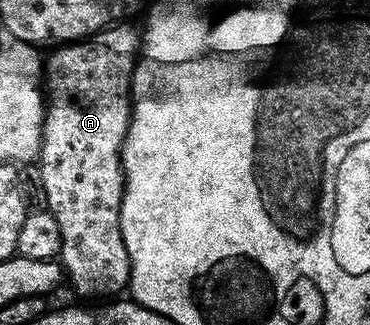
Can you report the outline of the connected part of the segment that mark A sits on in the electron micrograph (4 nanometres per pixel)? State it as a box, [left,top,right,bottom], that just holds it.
[38,22,142,298]

